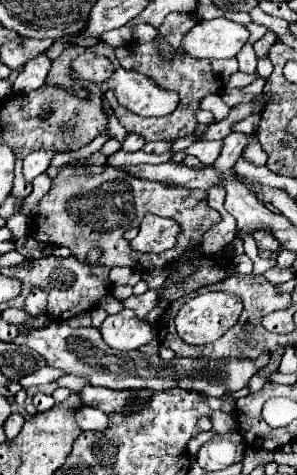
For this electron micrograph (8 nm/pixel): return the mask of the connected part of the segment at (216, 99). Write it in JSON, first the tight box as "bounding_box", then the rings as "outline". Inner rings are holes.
{"bounding_box":[199,94,230,122],"outline":[[[218,94],[206,96],[200,101],[199,106],[204,110],[210,110],[217,119],[216,122],[223,120],[230,110]]]}

